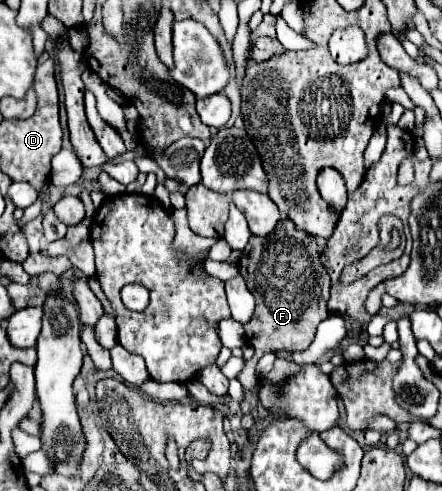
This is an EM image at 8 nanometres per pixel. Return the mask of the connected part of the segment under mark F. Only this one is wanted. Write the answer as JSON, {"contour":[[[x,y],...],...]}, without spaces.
{"contour":[[[289,217],[281,219],[271,235],[253,235],[249,239],[239,259],[239,271],[245,277],[257,305],[253,317],[243,325],[247,343],[255,349],[255,355],[245,361],[245,367],[237,379],[245,391],[257,391],[259,377],[255,369],[265,353],[275,353],[281,349],[303,351],[313,343],[317,325],[329,317],[327,301],[331,279],[321,263],[317,239],[303,229],[297,229]]]}

